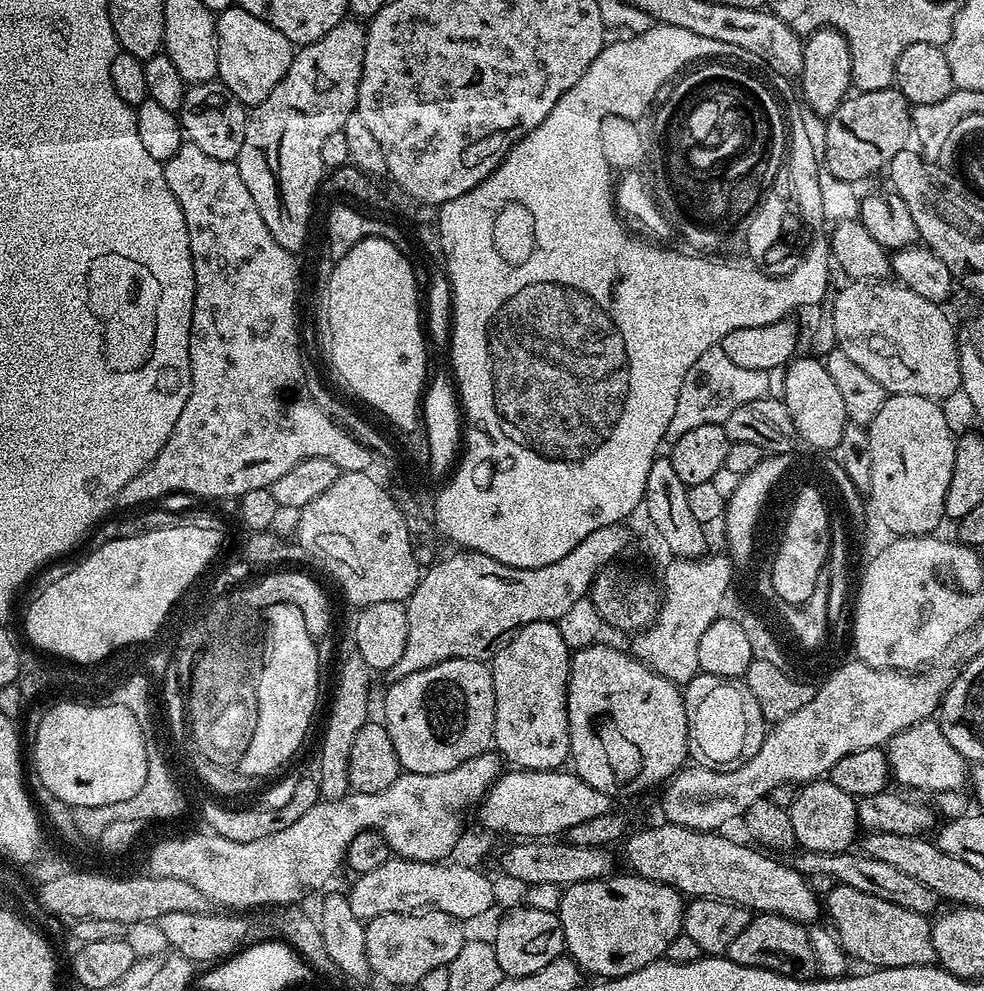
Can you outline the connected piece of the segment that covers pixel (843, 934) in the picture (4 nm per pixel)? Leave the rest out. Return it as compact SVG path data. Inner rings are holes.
M833 883L826 893L826 916L848 957L861 960L864 966L897 968L936 960L932 920L914 910L906 910L906 906L896 906L894 902L886 902L886 898L874 898L874 894L854 890L854 886Z

